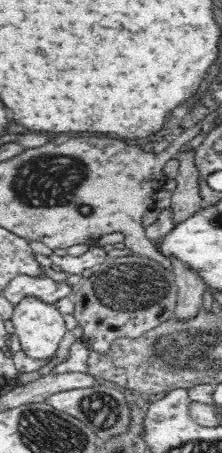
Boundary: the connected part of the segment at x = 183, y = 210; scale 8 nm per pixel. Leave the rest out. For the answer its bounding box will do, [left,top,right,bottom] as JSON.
[170,151,202,228]

